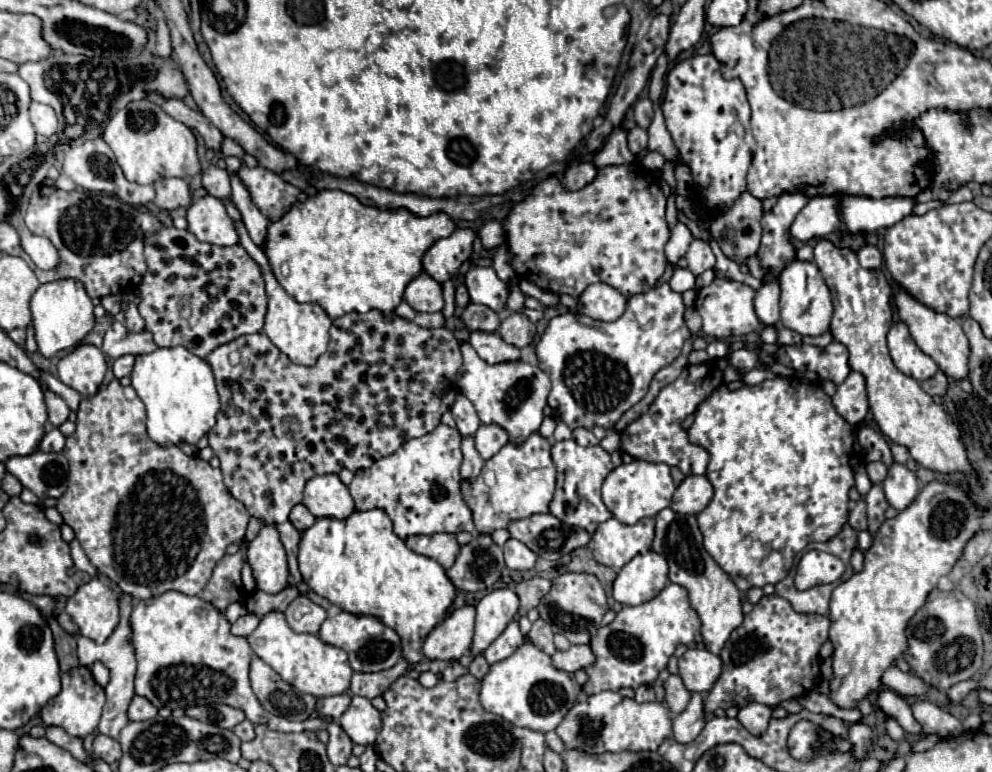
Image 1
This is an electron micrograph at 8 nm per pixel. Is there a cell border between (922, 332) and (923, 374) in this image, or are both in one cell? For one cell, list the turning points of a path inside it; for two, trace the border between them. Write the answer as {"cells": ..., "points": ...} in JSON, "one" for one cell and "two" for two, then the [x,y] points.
{"cells":"two","points":[[901,320],[908,326],[910,335],[912,335],[916,345],[936,362],[939,370]]}

